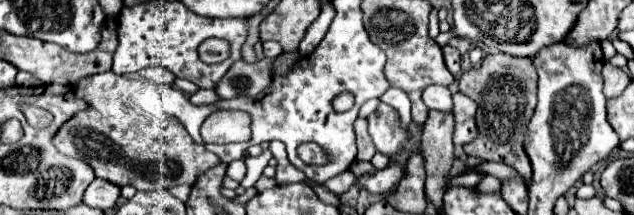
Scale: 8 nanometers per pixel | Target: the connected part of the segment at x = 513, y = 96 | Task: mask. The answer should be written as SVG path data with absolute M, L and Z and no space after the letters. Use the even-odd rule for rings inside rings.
M491 54L481 60L477 70L469 70L459 80L459 90L477 102L477 126L479 136L465 146L469 156L479 160L493 160L513 166L521 178L531 182L531 164L521 144L525 134L525 124L533 116L537 106L537 72L531 58L515 58L509 54ZM509 68L509 72L505 72Z

